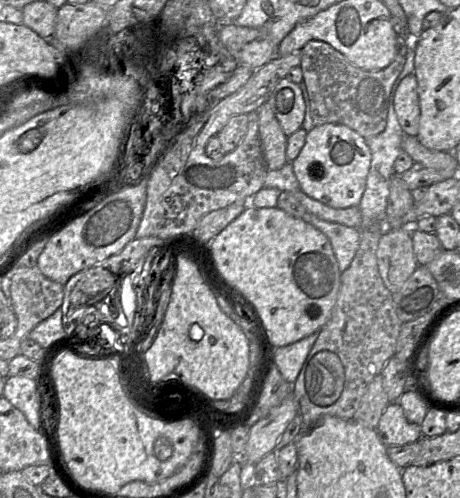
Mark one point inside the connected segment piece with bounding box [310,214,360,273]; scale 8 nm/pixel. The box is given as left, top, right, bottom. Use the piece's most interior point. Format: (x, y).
(345, 241)

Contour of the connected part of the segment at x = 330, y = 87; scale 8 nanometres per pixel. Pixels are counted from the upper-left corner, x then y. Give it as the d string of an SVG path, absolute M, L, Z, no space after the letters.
M396 35L394 60L386 68L365 71L351 64L341 53L322 41L309 41L301 49L300 68L310 99L313 125L344 125L364 139L379 135L387 124L392 87L406 62L408 39Z

